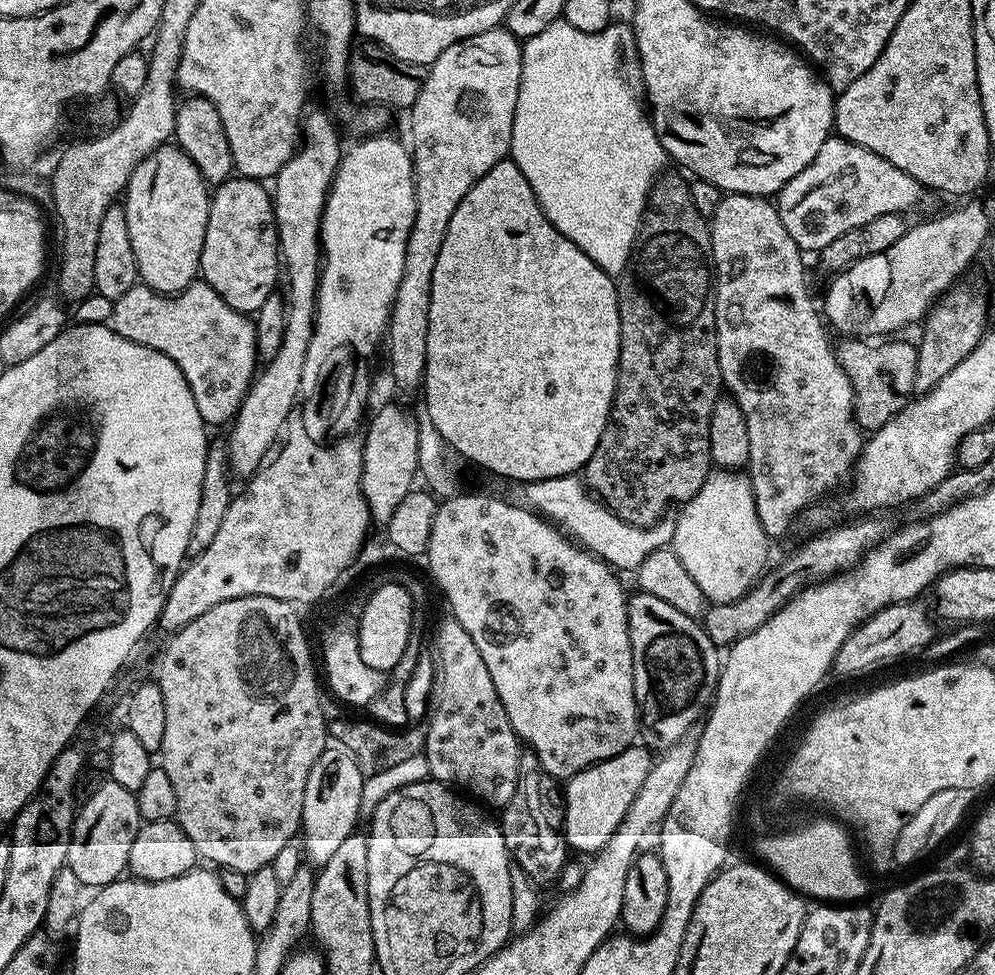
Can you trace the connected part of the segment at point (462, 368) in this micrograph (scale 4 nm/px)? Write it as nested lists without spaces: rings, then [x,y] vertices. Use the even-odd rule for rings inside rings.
[[[510,158],[499,160],[491,170],[474,185],[458,202],[454,214],[450,218],[450,226],[446,226],[446,238],[442,238],[442,250],[438,250],[438,262],[434,265],[434,282],[430,290],[430,330],[426,334],[426,366],[424,367],[424,379],[422,381],[422,393],[424,392],[424,404],[428,407],[426,419],[438,430],[440,437],[444,439],[445,445],[453,453],[465,456],[468,460],[473,460],[480,468],[485,468],[488,472],[493,472],[496,476],[505,476],[508,480],[520,480],[527,482],[529,480],[545,480],[546,478],[558,478],[559,476],[571,476],[579,473],[587,464],[594,450],[598,446],[598,438],[602,438],[604,427],[608,421],[608,415],[612,409],[612,400],[616,396],[616,371],[620,369],[620,307],[616,290],[618,284],[613,277],[601,270],[597,264],[591,260],[585,252],[578,250],[570,238],[566,238],[548,221],[546,214],[541,210],[540,203],[536,201],[534,190],[530,182],[526,182],[526,174],[518,170],[518,166]]]

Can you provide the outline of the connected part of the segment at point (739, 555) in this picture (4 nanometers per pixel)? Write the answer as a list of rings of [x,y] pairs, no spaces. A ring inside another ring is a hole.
[[[736,470],[713,471],[704,486],[699,488],[698,494],[679,507],[675,517],[675,532],[670,546],[689,571],[690,578],[694,579],[698,588],[702,590],[705,601],[722,604],[743,597],[765,571],[770,544],[770,538],[762,530],[751,480],[747,475]]]

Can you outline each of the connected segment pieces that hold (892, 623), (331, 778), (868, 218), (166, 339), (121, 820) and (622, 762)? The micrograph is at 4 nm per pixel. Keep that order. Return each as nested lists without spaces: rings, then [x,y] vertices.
[[[905,602],[890,604],[881,612],[875,612],[864,623],[858,625],[842,642],[842,650],[838,650],[836,660],[832,663],[832,672],[840,676],[860,676],[871,670],[875,664],[884,664],[887,660],[900,660],[903,656],[923,653],[934,639],[932,624],[928,616],[919,608],[919,603]]]
[[[339,746],[325,747],[318,762],[314,762],[314,770],[310,770],[310,778],[306,778],[306,798],[302,802],[300,819],[302,852],[309,865],[330,862],[330,857],[338,851],[338,845],[357,831],[364,779],[364,771],[358,762],[354,762],[352,755]]]
[[[833,134],[826,142],[822,142],[822,150],[814,154],[814,162],[810,162],[810,166],[806,166],[798,174],[794,174],[790,182],[786,182],[784,189],[775,197],[774,203],[782,218],[782,226],[786,226],[786,234],[794,238],[801,253],[820,254],[826,246],[830,246],[830,242],[834,242],[834,238],[842,238],[846,230],[866,226],[866,222],[874,222],[874,218],[888,216],[891,212],[908,214],[911,208],[919,206],[920,195],[925,195],[925,192],[924,185],[910,178],[906,170],[898,170],[894,162],[886,162],[886,158]]]
[[[138,282],[133,288],[126,290],[122,298],[111,301],[110,308],[112,308],[110,326],[115,332],[130,342],[166,354],[166,358],[173,360],[178,370],[182,370],[194,394],[198,414],[205,425],[224,423],[227,425],[236,419],[244,395],[248,393],[258,372],[256,325],[245,313],[234,310],[211,286],[203,282],[193,282],[182,291],[171,294],[156,292],[152,288],[147,288],[142,282]]]
[[[111,778],[96,785],[91,796],[79,805],[72,822],[67,866],[77,875],[80,885],[85,889],[99,890],[125,875],[130,846],[134,846],[141,823],[135,792]]]
[[[633,746],[567,777],[564,798],[562,794],[562,831],[569,849],[595,854],[610,842],[622,818],[626,818],[630,802],[634,802],[638,790],[642,790],[642,782],[646,782],[653,763],[654,756],[649,749]]]

